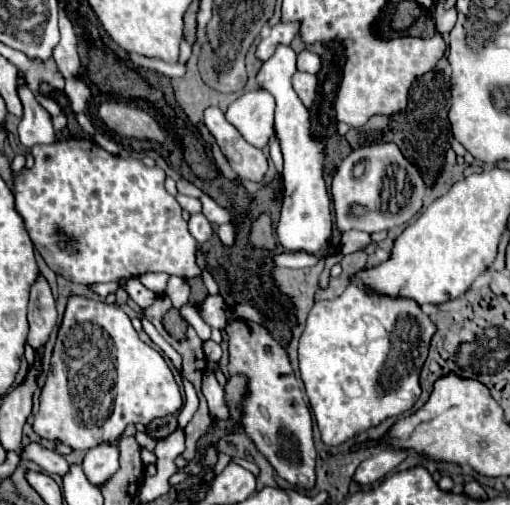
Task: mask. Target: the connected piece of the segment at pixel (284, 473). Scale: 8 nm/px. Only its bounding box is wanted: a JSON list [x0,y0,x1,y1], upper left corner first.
[225,321,315,489]

